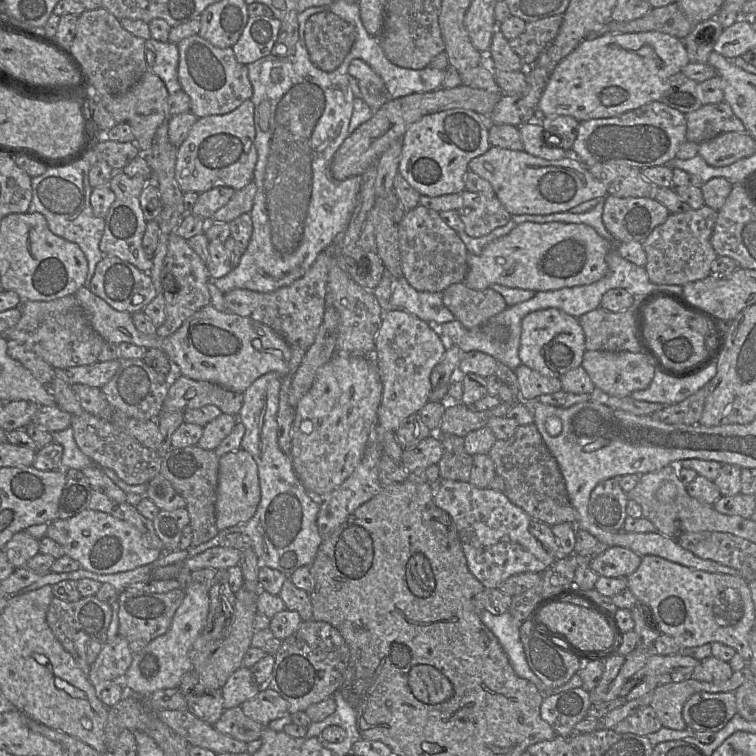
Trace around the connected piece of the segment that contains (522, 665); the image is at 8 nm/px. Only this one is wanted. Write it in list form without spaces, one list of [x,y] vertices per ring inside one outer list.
[[[483,609],[480,619],[484,625],[496,636],[502,649],[507,655],[515,673],[531,683],[544,695],[552,695],[583,686],[583,680],[578,672],[564,685],[548,688],[531,670],[527,662],[523,644],[520,639],[521,622],[516,620],[509,611],[495,615]]]

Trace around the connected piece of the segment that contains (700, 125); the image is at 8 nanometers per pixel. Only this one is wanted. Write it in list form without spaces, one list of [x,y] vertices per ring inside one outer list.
[[[726,102],[704,104],[696,111],[684,114],[687,123],[686,140],[700,144],[726,132],[745,132],[741,120]]]

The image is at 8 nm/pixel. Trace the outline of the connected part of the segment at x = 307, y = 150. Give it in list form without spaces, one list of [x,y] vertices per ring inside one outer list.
[[[299,34],[291,55],[276,57],[270,54],[247,65],[252,85],[250,100],[254,104],[255,145],[258,153],[253,174],[257,191],[250,211],[253,233],[239,264],[221,278],[210,277],[210,281],[222,293],[236,288],[269,293],[290,285],[302,277],[317,256],[333,245],[336,237],[347,229],[356,205],[361,176],[335,180],[330,165],[333,155],[349,135],[355,98],[348,81],[350,61],[346,57],[332,72],[319,69],[311,61],[305,39]]]

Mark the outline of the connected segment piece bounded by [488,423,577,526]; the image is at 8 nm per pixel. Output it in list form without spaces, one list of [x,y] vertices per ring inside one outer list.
[[[534,423],[529,424],[529,425],[519,425],[517,430],[515,431],[514,435],[512,437],[508,438],[507,440],[498,440],[497,439],[496,442],[493,444],[492,448],[490,449],[490,452],[488,455],[491,457],[492,461],[495,465],[496,475],[501,476],[505,480],[506,496],[509,498],[509,500],[513,504],[521,507],[526,513],[528,513],[531,518],[536,518],[540,521],[543,521],[543,522],[549,524],[550,526],[552,526],[554,524],[562,523],[562,522],[570,522],[573,524],[577,524],[577,511],[575,510],[575,508],[573,507],[573,505],[570,502],[570,499],[569,499],[569,496],[567,493],[565,479],[560,470],[559,464],[558,464],[556,458],[553,456],[553,454],[548,449],[546,443],[543,440],[542,435],[540,434],[539,430],[537,429],[537,427]]]

